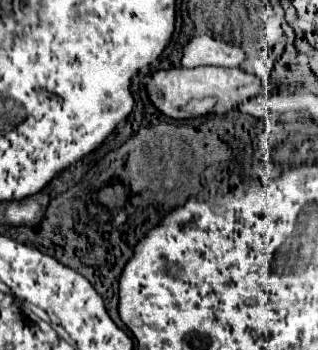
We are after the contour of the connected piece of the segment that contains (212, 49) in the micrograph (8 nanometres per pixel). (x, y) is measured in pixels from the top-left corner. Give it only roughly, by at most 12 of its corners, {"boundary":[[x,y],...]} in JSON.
{"boundary":[[199,34],[185,46],[181,64],[237,68],[239,46]]}

